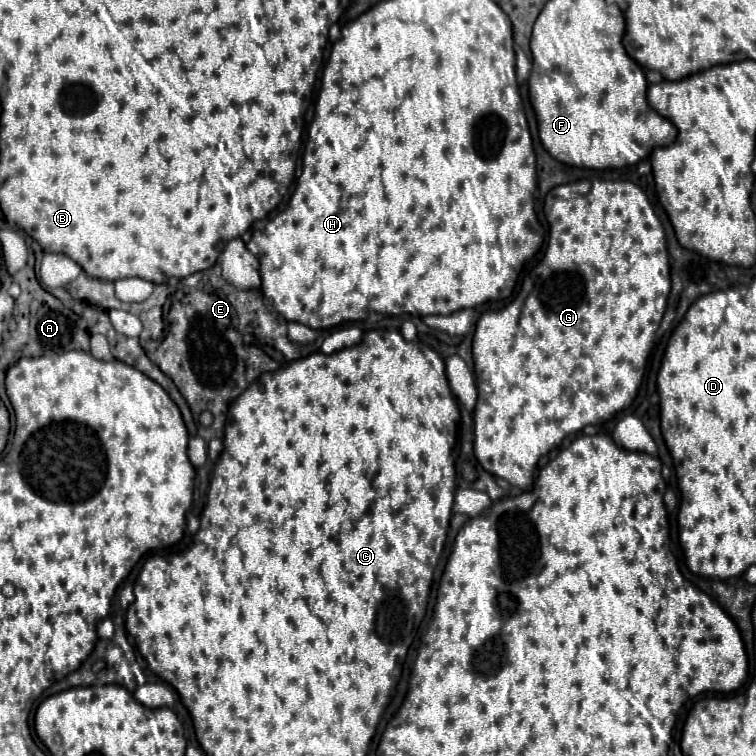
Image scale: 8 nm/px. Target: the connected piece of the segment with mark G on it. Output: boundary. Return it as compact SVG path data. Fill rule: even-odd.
M592 179L559 185L551 189L545 197L545 215L549 221L549 243L547 243L545 257L527 275L521 291L505 309L481 315L481 319L475 324L473 336L474 375L477 383L481 383L477 387L479 403L473 413L475 415L475 457L485 471L505 479L509 485L519 487L523 491L533 489L533 471L537 467L537 461L543 455L547 455L551 449L559 447L569 433L577 433L585 425L597 425L597 423L609 421L633 403L645 375L645 363L653 349L655 333L669 307L669 295L671 295L669 255L665 247L663 225L657 219L647 195L631 181Z

